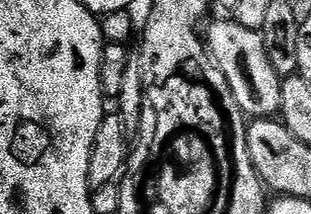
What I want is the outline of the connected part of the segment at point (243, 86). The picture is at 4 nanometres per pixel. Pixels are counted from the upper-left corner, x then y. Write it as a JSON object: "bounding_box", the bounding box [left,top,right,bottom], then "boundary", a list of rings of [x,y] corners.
{"bounding_box":[206,19,282,117],"boundary":[[[220,19],[224,20],[214,21],[213,24],[209,26],[208,32],[206,28],[206,47],[212,61],[216,63],[216,68],[222,70],[222,74],[234,94],[234,102],[238,102],[238,106],[244,111],[245,117],[275,117],[282,106],[282,90],[280,89],[280,81],[282,78],[277,75],[274,68],[270,66],[270,60],[266,58],[266,46],[264,45],[263,35],[254,30],[246,30],[246,26],[236,23],[235,19]]]}

